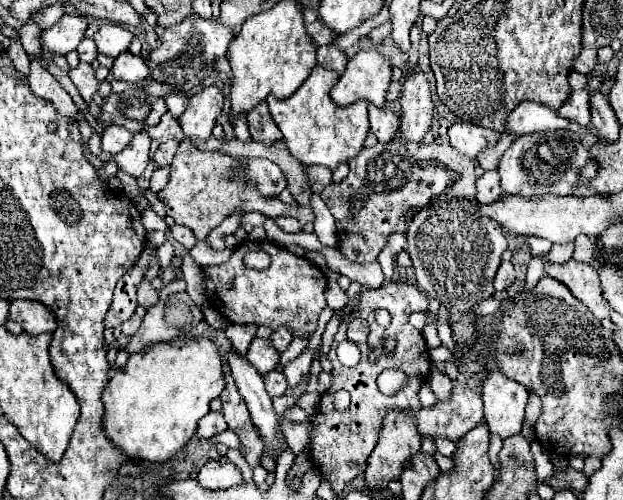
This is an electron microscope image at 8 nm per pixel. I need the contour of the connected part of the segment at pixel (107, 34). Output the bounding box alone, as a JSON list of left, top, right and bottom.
[94,24,134,58]

